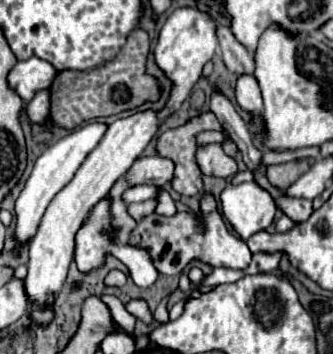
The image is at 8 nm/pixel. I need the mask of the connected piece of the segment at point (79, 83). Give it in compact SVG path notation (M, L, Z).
M137 28L131 32L131 42L123 46L123 50L117 54L115 60L107 62L103 68L87 70L87 72L75 72L75 70L63 70L57 72L53 84L51 84L51 112L49 120L57 128L75 130L77 126L83 126L85 122L107 118L113 114L121 114L127 110L141 108L145 102L157 102L161 94L161 86L157 78L149 76L145 72L147 64L147 32Z

